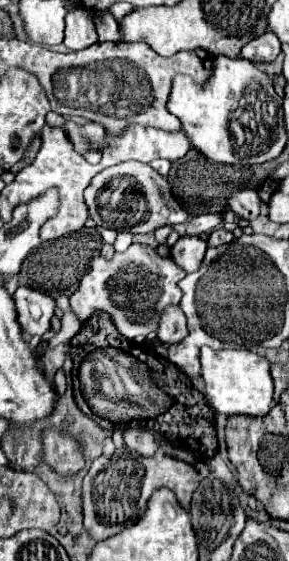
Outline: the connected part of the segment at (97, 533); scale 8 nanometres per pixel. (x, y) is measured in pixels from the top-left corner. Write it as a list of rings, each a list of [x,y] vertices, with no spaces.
[[[126,448],[116,450],[110,458],[96,458],[84,476],[82,484],[82,506],[84,506],[84,528],[94,538],[94,542],[102,542],[124,528],[136,524],[146,512],[146,504],[154,490],[166,486],[176,496],[178,502],[188,510],[192,494],[200,486],[204,476],[190,464],[182,464],[170,456],[128,456]]]

